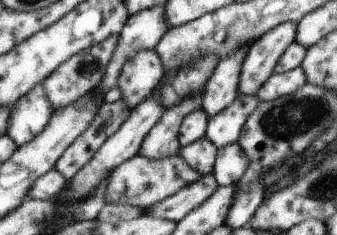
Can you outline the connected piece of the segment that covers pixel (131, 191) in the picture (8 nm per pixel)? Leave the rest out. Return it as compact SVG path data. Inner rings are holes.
M135 155L132 159L125 161L122 165L119 165L107 181L107 187L105 187L105 203L106 204L124 204L133 205L133 207L145 207L149 208L155 203L159 203L175 195L179 189L199 181L201 175L191 169L183 159L181 155L171 155L171 157L165 157L165 159L147 159L143 155Z

